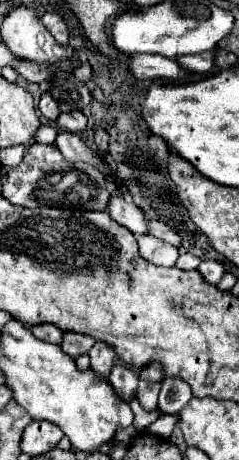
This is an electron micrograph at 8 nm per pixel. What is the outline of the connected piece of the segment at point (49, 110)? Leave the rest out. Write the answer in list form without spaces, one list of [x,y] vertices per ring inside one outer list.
[[[45,91],[45,93],[41,95],[39,111],[41,111],[41,115],[43,115],[47,121],[51,121],[51,123],[55,123],[55,119],[59,117],[59,105],[57,105],[57,101],[51,97],[49,91]]]

